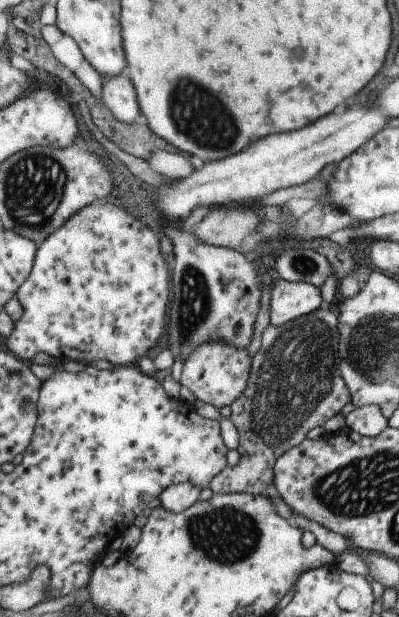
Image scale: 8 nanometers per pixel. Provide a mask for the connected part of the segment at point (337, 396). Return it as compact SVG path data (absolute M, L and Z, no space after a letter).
M327 305L318 307L316 310L292 319L280 326L270 326L270 322L266 325L261 333L260 347L252 356L250 372L248 380L242 394L230 405L230 422L235 426L238 433L237 452L240 455L238 464L233 468L224 467L212 478L208 489L213 495L252 492L252 494L264 494L266 498L273 504L277 514L286 519L290 526L298 527L303 531L309 531L315 536L315 543L324 549L336 555L342 554L345 548L350 547L340 534L326 530L324 526L312 522L303 516L294 516L290 512L290 508L280 498L273 484L274 472L272 466L276 459L289 448L300 444L305 439L306 432L314 426L322 426L328 418L332 418L338 414L344 406L349 402L348 388L340 374L336 370L338 364L338 356L336 356L336 342L338 332L338 320L336 314L328 310Z

